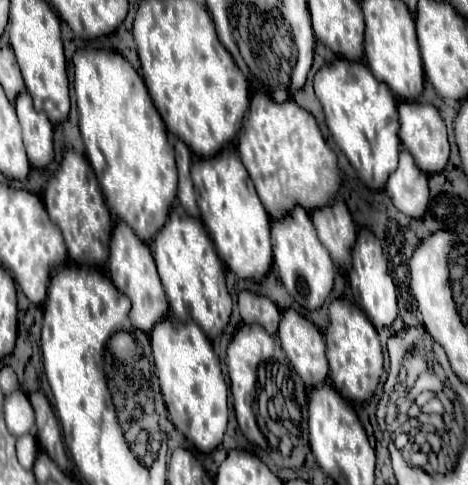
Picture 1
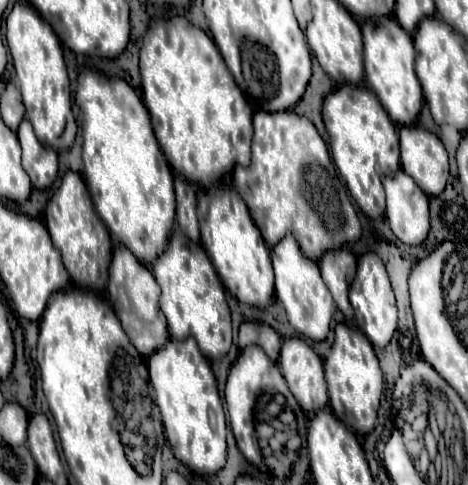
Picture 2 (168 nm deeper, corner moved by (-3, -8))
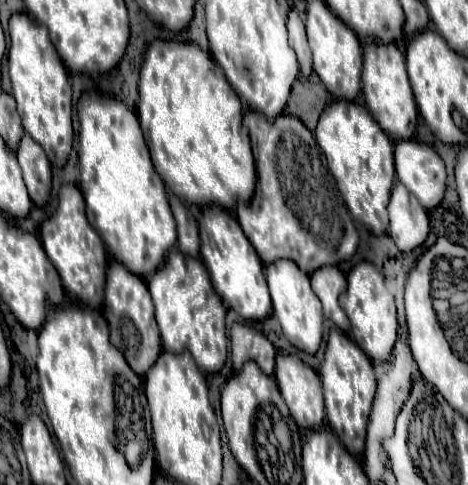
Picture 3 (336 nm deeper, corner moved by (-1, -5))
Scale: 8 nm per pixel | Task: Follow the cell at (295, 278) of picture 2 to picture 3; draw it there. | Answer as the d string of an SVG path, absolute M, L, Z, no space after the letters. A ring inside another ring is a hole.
M274 261L264 269L266 281L272 295L272 309L280 321L284 337L296 347L306 353L316 353L322 343L322 305L316 293L312 293L308 273L300 273L294 261Z

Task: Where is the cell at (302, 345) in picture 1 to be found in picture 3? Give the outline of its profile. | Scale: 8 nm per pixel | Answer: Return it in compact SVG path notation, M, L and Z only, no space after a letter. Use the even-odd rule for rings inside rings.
M278 353L274 377L298 427L320 427L326 413L318 373L298 355Z

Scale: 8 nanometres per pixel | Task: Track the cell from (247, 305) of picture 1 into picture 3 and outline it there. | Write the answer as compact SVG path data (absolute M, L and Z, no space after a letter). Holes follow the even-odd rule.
M234 323L230 329L230 343L232 343L232 361L236 371L246 361L256 361L264 373L274 375L276 349L264 333L244 323Z

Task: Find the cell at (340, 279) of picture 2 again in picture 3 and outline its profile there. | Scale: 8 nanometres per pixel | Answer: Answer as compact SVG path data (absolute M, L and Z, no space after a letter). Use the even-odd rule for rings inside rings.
M328 265L328 269L316 269L310 281L312 281L314 293L320 297L324 305L324 313L336 323L336 327L348 333L350 331L348 315L340 307L340 295L344 293L344 285L346 285L344 273L336 265Z

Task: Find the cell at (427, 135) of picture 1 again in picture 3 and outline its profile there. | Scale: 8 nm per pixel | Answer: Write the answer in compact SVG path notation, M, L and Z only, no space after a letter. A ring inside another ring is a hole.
M414 139L396 141L396 177L412 191L422 207L436 207L446 189L446 167L436 149Z

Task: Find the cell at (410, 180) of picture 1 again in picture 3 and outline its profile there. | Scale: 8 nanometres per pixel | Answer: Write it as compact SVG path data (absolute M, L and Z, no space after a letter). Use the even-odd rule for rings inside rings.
M400 183L392 187L388 215L388 233L400 251L412 251L426 241L430 231L428 213L420 201L416 201L416 197L412 197L412 193L408 193L408 189L404 189Z

